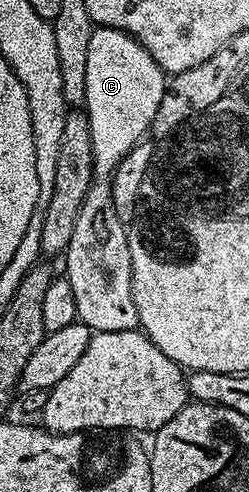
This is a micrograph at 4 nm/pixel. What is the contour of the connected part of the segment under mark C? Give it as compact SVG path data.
M96 26L93 34L90 36L89 52L86 59L86 92L83 102L83 109L88 115L88 127L90 128L90 140L92 141L92 182L88 185L86 196L80 205L78 212L78 224L74 224L74 236L70 236L70 244L66 253L63 255L64 261L63 273L66 275L70 284L70 289L74 292L74 302L77 305L76 316L79 321L89 327L92 332L101 330L102 332L122 332L123 330L134 330L138 326L138 312L134 308L134 296L132 295L132 265L130 258L133 256L128 244L128 232L126 223L118 216L118 212L114 208L114 200L112 199L112 174L118 168L118 164L126 156L126 152L137 149L144 138L152 129L152 121L158 112L158 108L162 104L162 96L166 92L166 75L164 70L154 60L154 56L150 56L150 52L146 52L146 48L140 43L139 38L131 38L126 32L115 30L109 26Z

